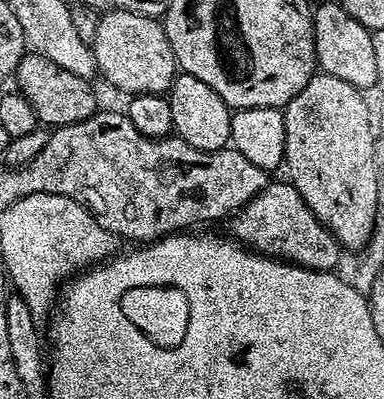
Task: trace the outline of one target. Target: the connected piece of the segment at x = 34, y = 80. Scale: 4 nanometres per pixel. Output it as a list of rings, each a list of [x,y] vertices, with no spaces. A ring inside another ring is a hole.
[[[27,53],[18,62],[16,72],[17,90],[30,102],[36,113],[39,124],[51,128],[72,125],[76,121],[84,121],[99,110],[98,95],[93,91],[91,80],[76,77],[76,73],[68,73],[68,69],[60,69],[56,61],[48,61],[48,57]]]

